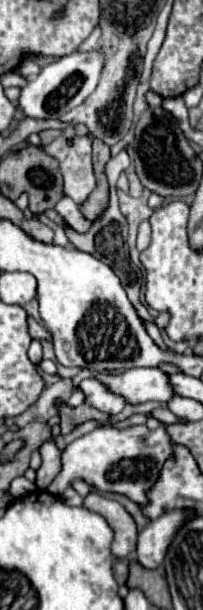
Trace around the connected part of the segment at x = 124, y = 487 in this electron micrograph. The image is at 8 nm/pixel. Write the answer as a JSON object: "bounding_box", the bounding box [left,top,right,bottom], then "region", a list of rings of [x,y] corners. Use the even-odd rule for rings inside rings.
{"bounding_box":[57,424,171,504],"region":[[[165,424],[149,430],[143,426],[129,426],[129,428],[95,428],[93,432],[77,438],[71,442],[63,452],[63,468],[57,476],[57,496],[65,492],[65,488],[73,480],[85,480],[93,488],[101,492],[117,492],[131,498],[137,504],[147,504],[147,490],[157,482],[159,470],[163,462],[171,458],[171,438],[167,434]]]}

